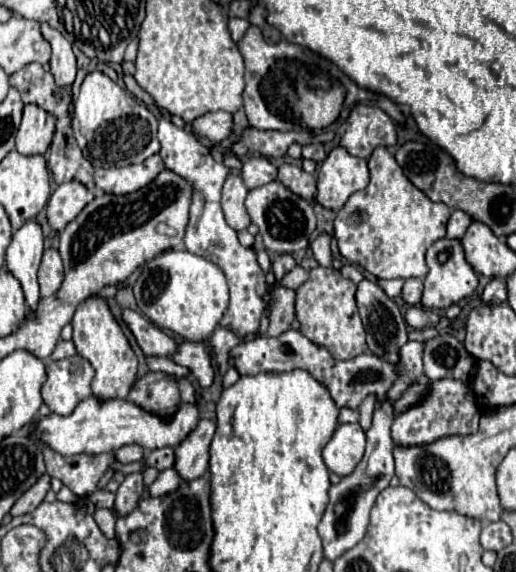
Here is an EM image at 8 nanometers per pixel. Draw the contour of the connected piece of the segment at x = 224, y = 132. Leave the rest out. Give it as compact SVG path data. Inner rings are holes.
M210 112L210 114L196 118L192 122L192 130L198 136L208 138L212 144L216 144L216 142L222 142L232 136L234 120L232 120L232 114L228 114L228 112Z

